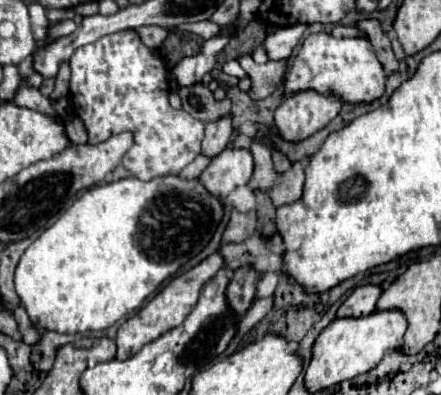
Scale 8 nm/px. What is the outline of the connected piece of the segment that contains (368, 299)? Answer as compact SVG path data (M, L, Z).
M365 284L355 288L351 296L337 310L337 316L367 316L375 312L381 292L383 292L381 286L375 286L375 284Z

